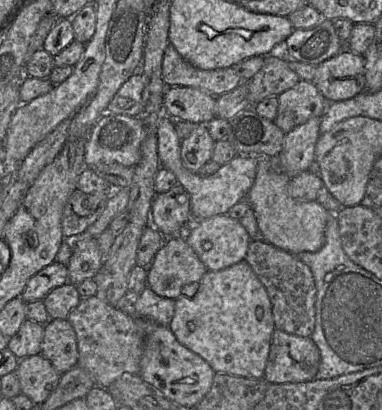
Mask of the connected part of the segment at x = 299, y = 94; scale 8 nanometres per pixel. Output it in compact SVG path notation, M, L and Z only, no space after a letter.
M306 80L280 94L278 100L274 122L285 134L312 117L322 117L328 105L315 84Z

